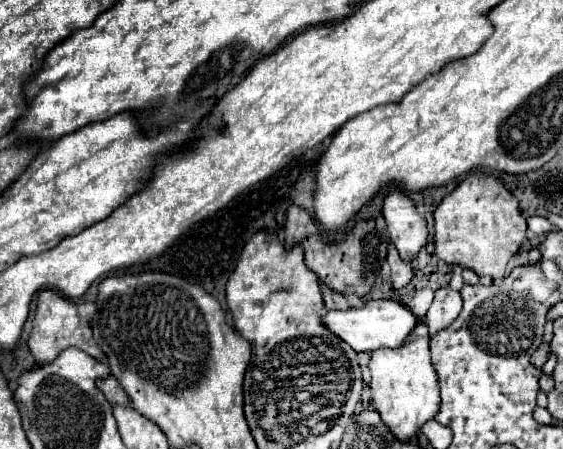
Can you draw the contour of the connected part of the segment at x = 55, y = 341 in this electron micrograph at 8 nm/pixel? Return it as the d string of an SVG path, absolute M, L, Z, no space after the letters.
M51 289L41 291L39 297L37 297L33 331L31 331L31 335L29 335L27 347L29 347L29 351L33 353L33 357L35 357L35 361L37 361L39 365L51 363L51 361L53 361L61 351L65 351L67 347L79 347L79 349L83 349L85 353L89 353L91 357L95 357L95 359L105 359L103 351L99 349L99 345L95 343L95 339L93 339L93 335L91 335L89 323L79 317L77 305L71 303L69 299L63 299L59 293L51 291Z

